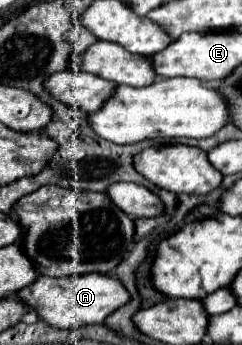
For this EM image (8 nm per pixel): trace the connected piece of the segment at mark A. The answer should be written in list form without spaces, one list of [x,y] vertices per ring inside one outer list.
[[[40,275],[36,283],[30,287],[24,287],[16,293],[22,301],[26,301],[40,319],[50,323],[58,329],[70,329],[70,327],[82,327],[86,323],[102,323],[108,315],[112,315],[116,309],[126,305],[130,301],[130,293],[122,285],[120,279],[110,275],[78,275],[78,277],[60,277],[52,279],[46,275]]]

